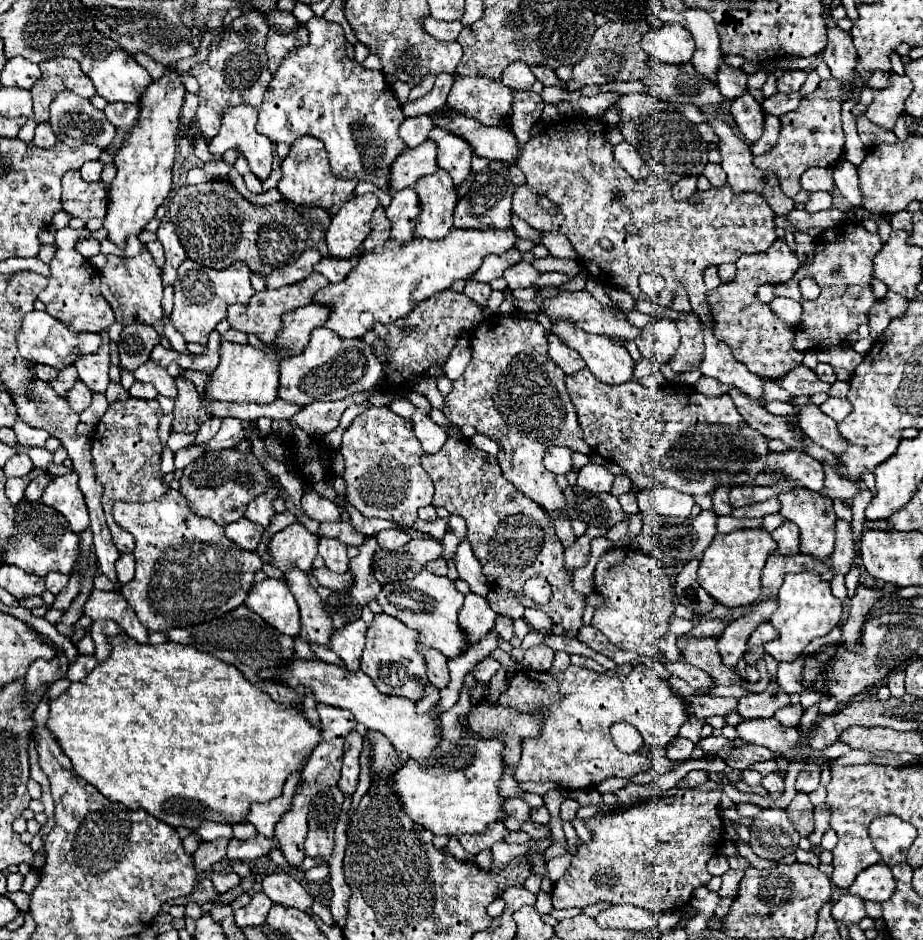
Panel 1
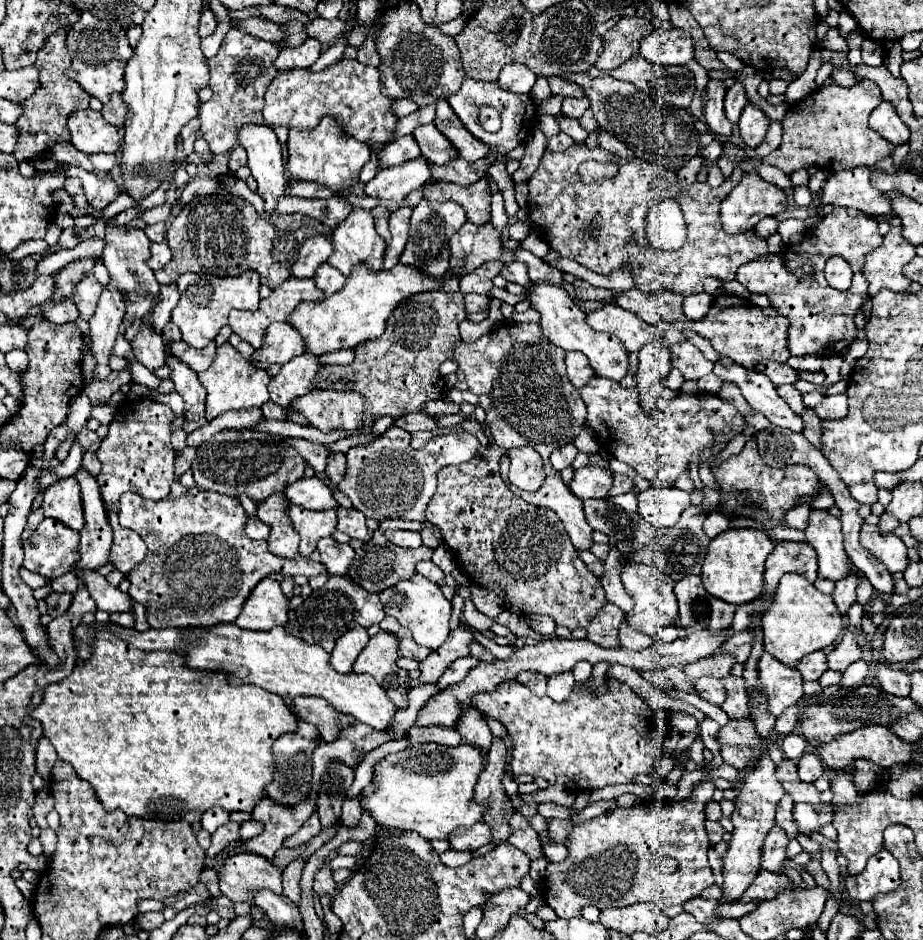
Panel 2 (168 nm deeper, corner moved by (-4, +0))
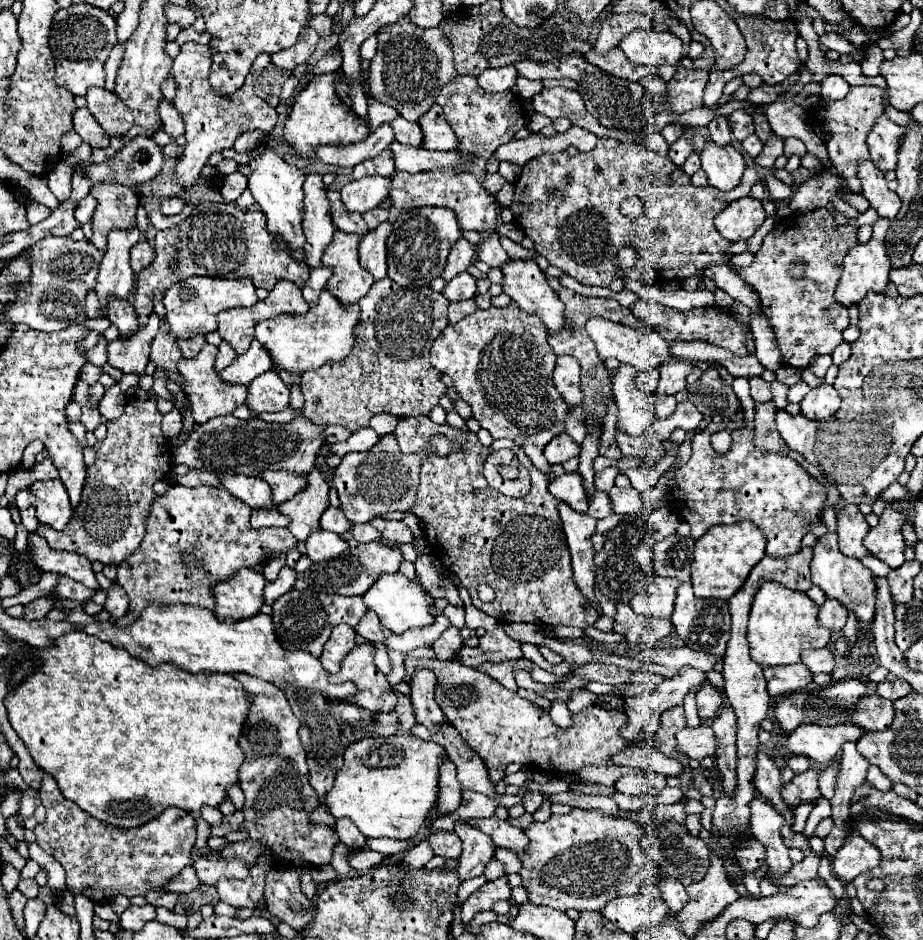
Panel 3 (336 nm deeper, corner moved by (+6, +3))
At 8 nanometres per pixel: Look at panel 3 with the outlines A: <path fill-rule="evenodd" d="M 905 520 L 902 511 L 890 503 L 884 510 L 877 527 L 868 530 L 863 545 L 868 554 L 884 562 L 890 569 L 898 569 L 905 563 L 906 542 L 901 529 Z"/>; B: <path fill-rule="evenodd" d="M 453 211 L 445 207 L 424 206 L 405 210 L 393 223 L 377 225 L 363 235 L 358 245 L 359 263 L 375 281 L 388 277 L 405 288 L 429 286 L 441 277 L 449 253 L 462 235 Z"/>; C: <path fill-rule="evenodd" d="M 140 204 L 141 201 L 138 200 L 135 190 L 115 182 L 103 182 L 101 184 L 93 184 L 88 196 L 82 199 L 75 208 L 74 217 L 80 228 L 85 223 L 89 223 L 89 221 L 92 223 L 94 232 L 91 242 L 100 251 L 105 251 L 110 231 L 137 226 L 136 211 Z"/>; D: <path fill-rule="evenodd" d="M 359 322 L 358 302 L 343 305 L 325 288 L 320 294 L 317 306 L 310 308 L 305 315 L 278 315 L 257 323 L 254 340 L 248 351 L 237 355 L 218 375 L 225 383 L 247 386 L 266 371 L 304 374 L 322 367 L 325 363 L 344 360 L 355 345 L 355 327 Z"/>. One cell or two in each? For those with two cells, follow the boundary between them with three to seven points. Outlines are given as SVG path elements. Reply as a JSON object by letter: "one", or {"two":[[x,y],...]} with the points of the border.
{"A":"one","B":{"two":[[393,224],[391,232],[385,240],[387,276]]},"C":{"two":[[88,194],[96,202],[91,221]]},"D":{"two":[[254,340],[258,341],[267,350],[273,369]]}}

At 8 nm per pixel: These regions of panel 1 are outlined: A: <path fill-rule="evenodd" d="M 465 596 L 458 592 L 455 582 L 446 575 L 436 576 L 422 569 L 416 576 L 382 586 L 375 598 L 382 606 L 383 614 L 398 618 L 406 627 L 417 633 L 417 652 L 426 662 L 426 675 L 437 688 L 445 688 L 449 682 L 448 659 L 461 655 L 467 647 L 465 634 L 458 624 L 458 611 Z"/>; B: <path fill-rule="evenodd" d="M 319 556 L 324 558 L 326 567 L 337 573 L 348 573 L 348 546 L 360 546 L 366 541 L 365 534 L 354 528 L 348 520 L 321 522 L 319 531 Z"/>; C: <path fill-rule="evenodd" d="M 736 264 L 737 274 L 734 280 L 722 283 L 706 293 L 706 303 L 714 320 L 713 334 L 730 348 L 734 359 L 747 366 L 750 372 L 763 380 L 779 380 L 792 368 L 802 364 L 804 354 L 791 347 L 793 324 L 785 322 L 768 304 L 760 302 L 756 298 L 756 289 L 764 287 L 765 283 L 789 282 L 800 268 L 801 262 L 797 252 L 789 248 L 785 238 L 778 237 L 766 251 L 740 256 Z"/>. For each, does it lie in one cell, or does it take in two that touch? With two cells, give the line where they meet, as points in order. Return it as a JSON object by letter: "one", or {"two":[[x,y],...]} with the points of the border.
{"A":{"two":[[419,643],[434,647],[448,658]]},"B":{"two":[[320,537],[334,537],[346,547]]},"C":"one"}

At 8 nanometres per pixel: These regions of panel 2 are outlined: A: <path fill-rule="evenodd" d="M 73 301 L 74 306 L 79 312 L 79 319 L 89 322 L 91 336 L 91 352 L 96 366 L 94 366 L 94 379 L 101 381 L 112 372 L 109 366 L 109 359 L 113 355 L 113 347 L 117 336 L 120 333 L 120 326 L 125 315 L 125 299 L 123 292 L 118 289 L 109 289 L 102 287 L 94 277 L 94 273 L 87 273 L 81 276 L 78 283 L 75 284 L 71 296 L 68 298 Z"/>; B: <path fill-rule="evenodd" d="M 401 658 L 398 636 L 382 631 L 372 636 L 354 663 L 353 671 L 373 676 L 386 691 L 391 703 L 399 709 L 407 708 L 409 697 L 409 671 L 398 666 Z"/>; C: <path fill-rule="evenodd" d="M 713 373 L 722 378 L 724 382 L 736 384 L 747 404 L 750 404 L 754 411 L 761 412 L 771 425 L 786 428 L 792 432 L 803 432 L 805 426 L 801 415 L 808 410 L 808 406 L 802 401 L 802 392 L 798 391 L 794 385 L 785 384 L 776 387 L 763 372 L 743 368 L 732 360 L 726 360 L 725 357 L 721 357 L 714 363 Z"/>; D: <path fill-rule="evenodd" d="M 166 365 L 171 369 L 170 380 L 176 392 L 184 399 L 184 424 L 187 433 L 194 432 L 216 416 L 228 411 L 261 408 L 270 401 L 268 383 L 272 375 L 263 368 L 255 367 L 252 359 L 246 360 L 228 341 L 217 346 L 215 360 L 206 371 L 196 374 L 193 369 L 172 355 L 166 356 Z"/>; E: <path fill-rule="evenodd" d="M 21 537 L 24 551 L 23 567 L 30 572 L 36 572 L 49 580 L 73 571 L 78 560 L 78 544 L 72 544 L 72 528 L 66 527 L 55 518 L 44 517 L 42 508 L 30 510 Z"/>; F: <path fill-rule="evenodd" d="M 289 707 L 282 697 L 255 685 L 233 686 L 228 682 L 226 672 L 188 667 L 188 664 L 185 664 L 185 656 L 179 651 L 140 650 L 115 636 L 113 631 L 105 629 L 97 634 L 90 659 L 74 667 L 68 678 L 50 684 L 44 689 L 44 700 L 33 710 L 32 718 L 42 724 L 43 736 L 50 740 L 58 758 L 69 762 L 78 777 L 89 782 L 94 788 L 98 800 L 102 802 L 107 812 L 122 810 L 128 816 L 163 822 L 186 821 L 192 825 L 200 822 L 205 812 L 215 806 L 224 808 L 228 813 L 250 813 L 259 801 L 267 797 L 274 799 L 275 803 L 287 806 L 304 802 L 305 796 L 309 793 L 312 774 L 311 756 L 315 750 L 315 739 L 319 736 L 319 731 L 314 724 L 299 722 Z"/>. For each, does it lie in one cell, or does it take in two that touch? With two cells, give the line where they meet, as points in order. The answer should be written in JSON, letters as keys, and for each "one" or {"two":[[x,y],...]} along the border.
{"A":{"two":[[104,287],[96,304],[89,321]]},"B":"one","C":{"two":[[776,387],[777,393],[787,405],[800,415]]},"D":{"two":[[197,374],[197,379],[206,393],[204,413],[205,417],[209,420]]},"E":{"two":[[44,517],[32,533],[23,541]]},"F":{"two":[[300,722],[293,732],[284,733],[272,745],[276,771],[265,788],[267,796]]}}

